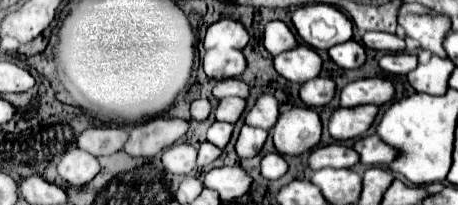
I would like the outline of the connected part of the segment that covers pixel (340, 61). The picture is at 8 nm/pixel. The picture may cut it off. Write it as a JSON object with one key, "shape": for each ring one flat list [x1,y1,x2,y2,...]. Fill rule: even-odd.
{"shape":[[347,40,329,48,329,56,341,68,359,68,365,62,365,48,355,40]]}

